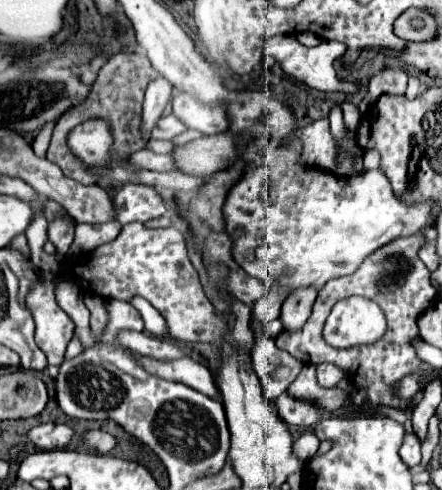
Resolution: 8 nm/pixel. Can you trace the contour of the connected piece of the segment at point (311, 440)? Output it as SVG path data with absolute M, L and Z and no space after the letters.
M305 427L299 433L299 437L293 441L293 453L303 463L307 463L315 455L317 449L319 449L319 439L315 437L315 433L313 433L311 427Z

